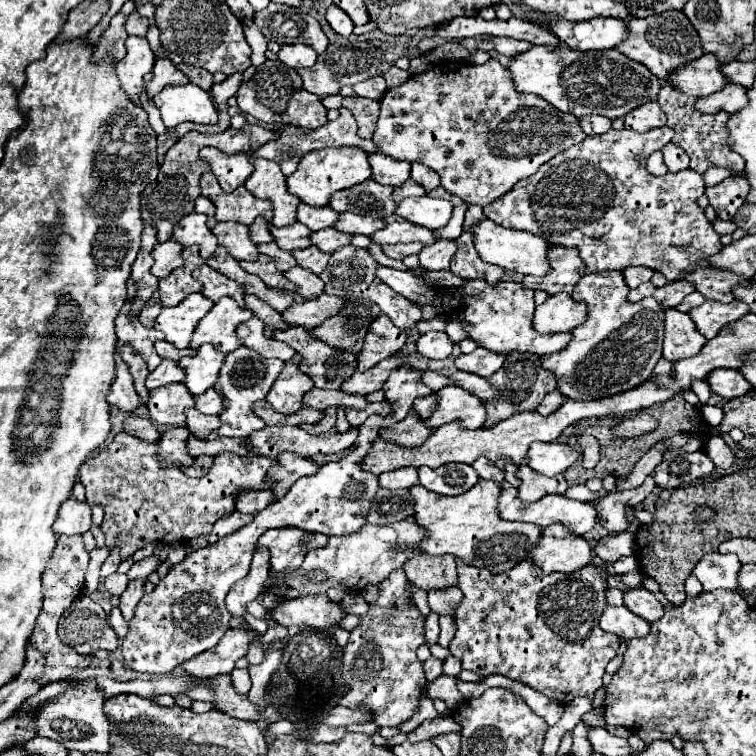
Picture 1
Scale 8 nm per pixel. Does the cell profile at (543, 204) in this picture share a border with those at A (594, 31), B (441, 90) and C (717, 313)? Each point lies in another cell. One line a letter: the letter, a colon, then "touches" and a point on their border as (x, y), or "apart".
A: apart
B: touches (535, 171)
C: touches (721, 301)

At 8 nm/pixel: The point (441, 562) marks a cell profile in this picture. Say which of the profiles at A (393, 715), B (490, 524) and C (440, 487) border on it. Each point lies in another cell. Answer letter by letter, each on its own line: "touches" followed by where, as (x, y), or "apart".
A: touches (406, 575)
B: touches (438, 554)
C: apart

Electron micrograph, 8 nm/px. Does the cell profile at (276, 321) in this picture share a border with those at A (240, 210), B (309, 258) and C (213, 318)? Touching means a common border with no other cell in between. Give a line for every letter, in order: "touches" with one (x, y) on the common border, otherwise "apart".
A: apart
B: apart
C: touches (251, 310)

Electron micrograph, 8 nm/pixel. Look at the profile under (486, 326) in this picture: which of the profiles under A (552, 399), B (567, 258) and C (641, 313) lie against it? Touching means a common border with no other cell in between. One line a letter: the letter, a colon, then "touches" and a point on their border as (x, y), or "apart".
A: apart
B: touches (527, 286)
C: touches (563, 349)

